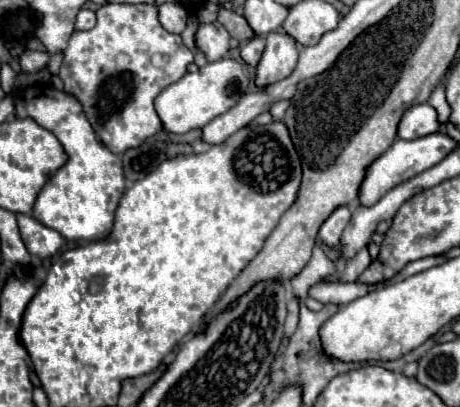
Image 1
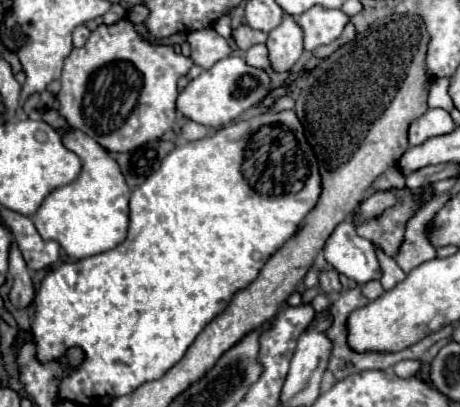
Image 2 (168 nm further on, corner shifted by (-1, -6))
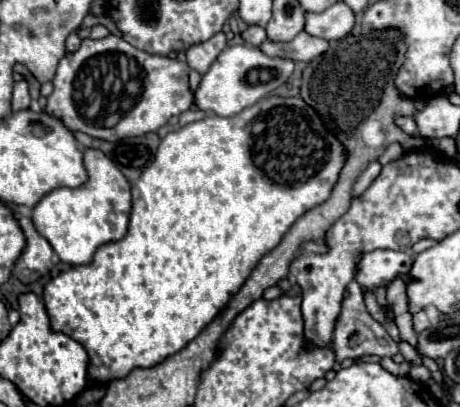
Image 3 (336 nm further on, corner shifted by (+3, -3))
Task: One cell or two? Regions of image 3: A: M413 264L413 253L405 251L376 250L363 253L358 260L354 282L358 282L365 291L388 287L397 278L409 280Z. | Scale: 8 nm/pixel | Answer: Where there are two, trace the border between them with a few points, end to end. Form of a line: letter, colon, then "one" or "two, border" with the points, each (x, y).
A: one

